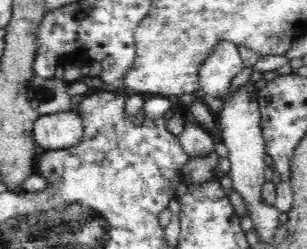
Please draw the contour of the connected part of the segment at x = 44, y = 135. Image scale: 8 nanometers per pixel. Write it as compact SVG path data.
M73 110L39 116L33 126L33 140L41 151L73 147L83 133L81 116Z

